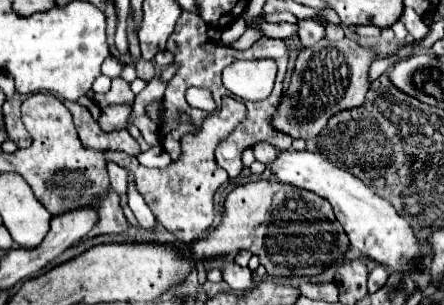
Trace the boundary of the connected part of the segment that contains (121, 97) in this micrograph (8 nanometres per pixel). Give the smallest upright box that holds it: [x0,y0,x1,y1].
[94,80,134,108]

